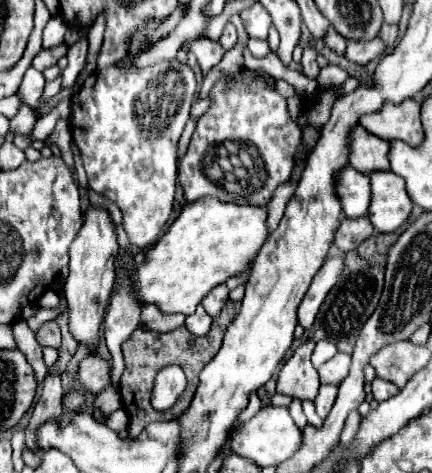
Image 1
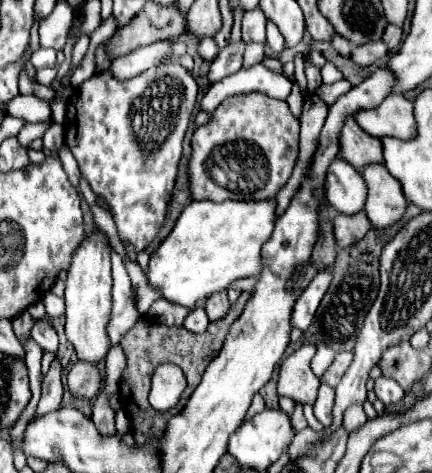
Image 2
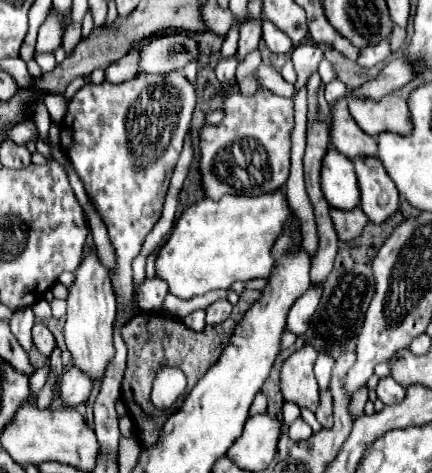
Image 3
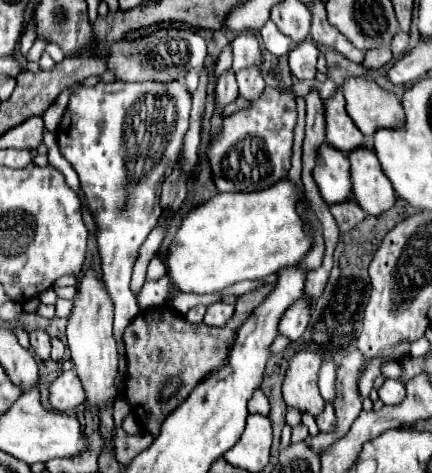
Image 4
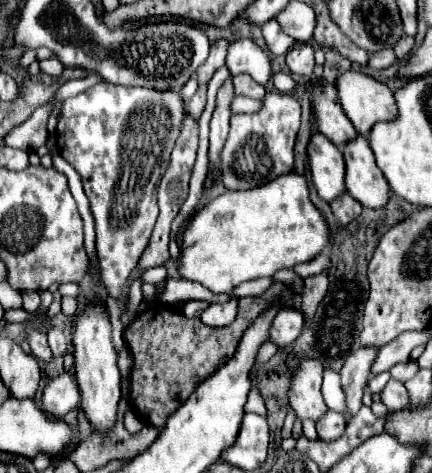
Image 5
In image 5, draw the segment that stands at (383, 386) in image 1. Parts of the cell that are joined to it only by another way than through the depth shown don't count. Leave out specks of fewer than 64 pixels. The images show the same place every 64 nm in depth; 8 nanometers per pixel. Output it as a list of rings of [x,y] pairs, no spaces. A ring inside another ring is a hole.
[[[390,380],[384,386],[380,398],[390,412],[398,412],[400,408],[404,408],[404,404],[408,404],[408,392],[406,392],[404,384],[398,382],[398,380]]]

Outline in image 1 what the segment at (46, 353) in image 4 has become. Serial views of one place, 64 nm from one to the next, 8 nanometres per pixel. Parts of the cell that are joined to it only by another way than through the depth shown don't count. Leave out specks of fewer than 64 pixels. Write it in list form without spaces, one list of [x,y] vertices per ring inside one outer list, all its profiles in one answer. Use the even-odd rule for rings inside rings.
[[[52,320],[52,322],[44,322],[40,326],[40,330],[36,332],[36,340],[40,346],[52,346],[52,348],[58,348],[60,342],[62,342],[62,336],[60,336],[60,328],[58,324]]]

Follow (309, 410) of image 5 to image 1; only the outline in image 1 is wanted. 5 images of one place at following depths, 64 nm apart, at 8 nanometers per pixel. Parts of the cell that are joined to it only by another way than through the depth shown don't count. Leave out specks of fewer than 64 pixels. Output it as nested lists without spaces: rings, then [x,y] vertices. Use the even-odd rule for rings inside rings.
[[[308,340],[300,344],[292,358],[286,360],[286,364],[280,370],[278,376],[278,386],[276,392],[288,394],[290,398],[300,398],[300,400],[314,400],[318,394],[318,372],[310,362],[314,350],[314,342]]]

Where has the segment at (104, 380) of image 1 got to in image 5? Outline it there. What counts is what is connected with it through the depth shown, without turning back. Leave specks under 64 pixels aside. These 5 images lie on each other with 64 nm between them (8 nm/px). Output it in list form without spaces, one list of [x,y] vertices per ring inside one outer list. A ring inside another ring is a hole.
[[[64,372],[44,386],[42,408],[50,416],[62,418],[80,404],[80,388],[72,374]]]

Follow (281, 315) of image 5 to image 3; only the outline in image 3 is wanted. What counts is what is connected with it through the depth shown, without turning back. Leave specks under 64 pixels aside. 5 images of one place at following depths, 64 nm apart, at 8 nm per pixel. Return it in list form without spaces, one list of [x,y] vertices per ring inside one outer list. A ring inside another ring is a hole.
[[[310,284],[310,288],[294,302],[294,306],[290,308],[290,314],[288,314],[288,330],[290,332],[294,332],[298,336],[306,332],[308,322],[320,302],[320,296],[322,296],[322,286]]]

